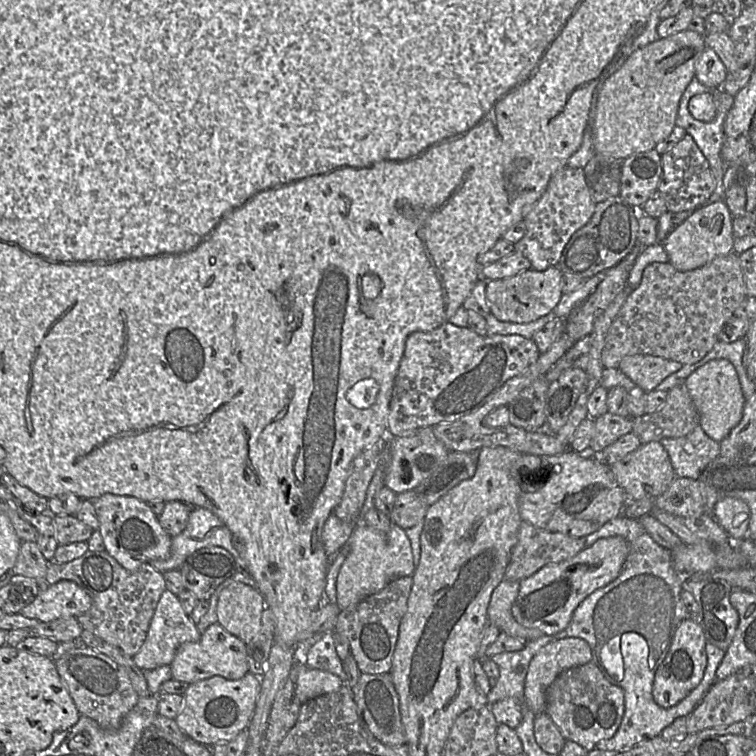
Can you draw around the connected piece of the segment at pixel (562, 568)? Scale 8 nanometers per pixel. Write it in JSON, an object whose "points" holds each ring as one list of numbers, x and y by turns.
{"points":[[612,536,597,540,572,558,544,566,519,582,518,595,511,609,513,617,522,626,538,629,547,636,563,631,575,609,587,596,619,576,628,552,626,539]]}

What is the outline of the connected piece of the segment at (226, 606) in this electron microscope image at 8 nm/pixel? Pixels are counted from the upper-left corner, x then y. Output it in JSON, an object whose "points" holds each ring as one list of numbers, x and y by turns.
{"points":[[233,582,219,595,217,623,247,645,260,630,264,607,264,597,256,587]]}

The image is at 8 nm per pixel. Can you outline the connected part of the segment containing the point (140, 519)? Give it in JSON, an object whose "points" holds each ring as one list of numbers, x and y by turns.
{"points":[[109,493,88,500,93,500,105,550,126,570,135,571,143,563,169,556,172,537,161,527,158,517,146,502,132,496]]}

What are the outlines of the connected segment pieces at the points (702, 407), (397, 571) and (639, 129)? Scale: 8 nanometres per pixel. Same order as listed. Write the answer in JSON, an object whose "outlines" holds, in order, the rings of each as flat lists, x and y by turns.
{"outlines":[[[713,359,697,368,685,385,699,414,699,424,714,441,722,441,740,422,745,399,733,364,727,359]],[[365,523,357,524,348,541,347,556,336,579,336,602,340,610,351,608,365,597,383,589,396,578,411,576,415,565,411,543,403,528,391,524,386,530,378,530]],[[687,29,659,38,634,51,618,71,602,79,591,110,592,140,596,154,623,161,633,154,653,150,666,139,676,126,680,99,695,77,696,62,706,47,705,35]]]}

